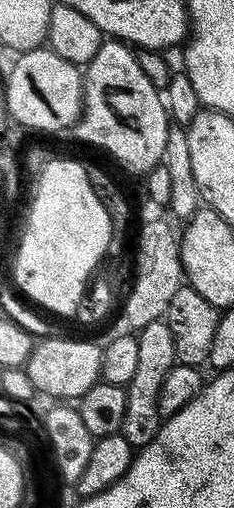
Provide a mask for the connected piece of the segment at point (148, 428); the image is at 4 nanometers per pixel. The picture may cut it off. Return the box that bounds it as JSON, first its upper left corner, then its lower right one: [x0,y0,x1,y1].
[121,319,176,450]

